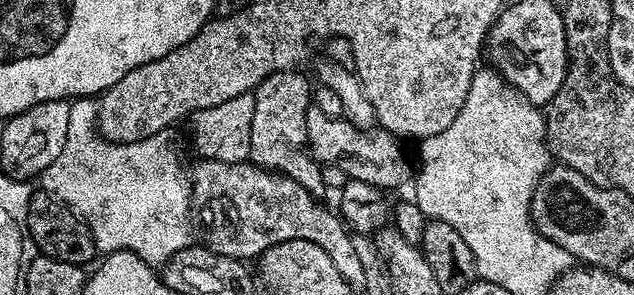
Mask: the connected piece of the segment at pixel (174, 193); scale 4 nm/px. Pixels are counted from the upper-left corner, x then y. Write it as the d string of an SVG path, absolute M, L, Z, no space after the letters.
M75 98L70 101L71 109L69 110L69 134L65 138L65 146L61 146L61 154L57 154L57 158L53 158L53 162L43 171L41 177L42 187L55 199L60 200L62 204L66 204L80 220L87 223L87 229L93 234L96 249L100 253L109 252L135 252L145 263L152 266L162 266L167 263L169 258L173 258L173 254L177 254L179 250L189 247L193 244L191 238L191 224L193 225L193 212L191 207L191 181L189 179L188 169L183 169L183 164L179 161L179 156L175 153L175 148L171 144L166 144L163 138L155 138L147 143L137 144L115 144L112 140L106 140L101 135L97 127L97 104L91 98Z

